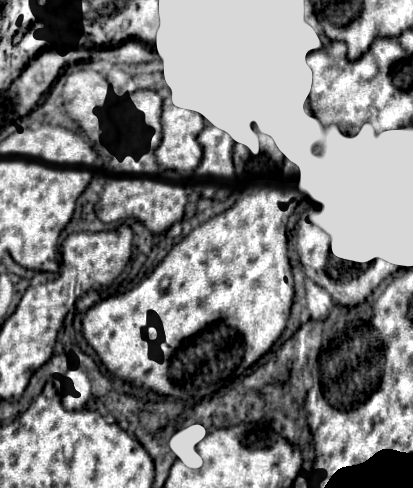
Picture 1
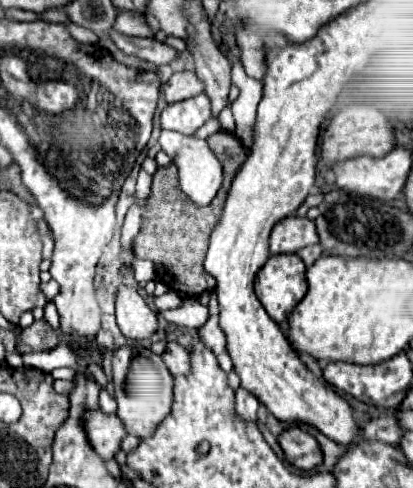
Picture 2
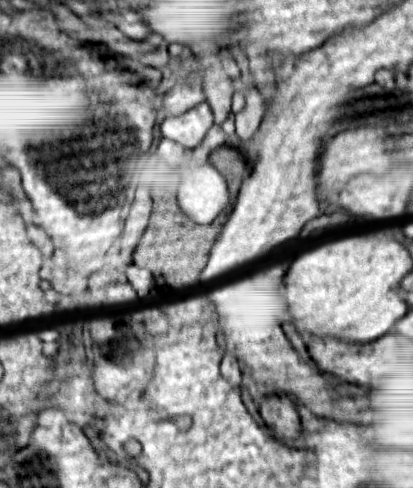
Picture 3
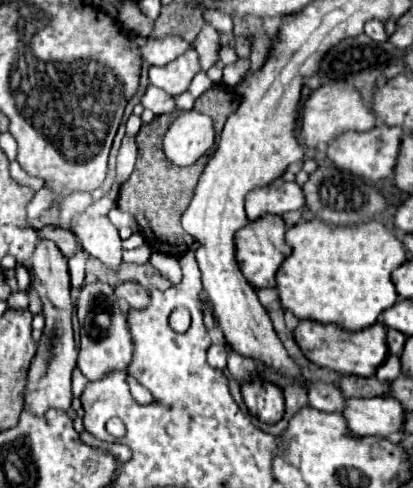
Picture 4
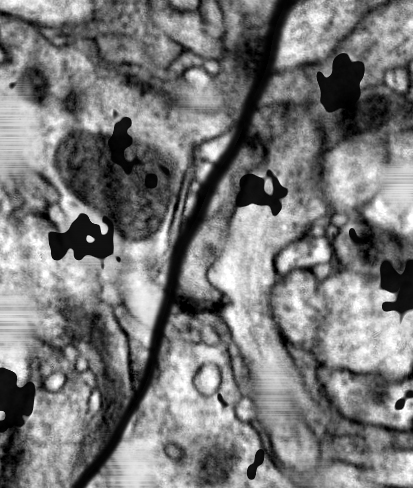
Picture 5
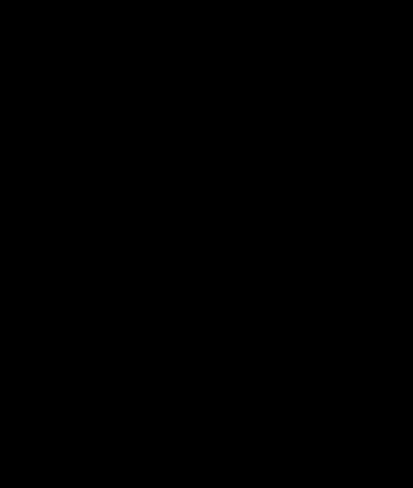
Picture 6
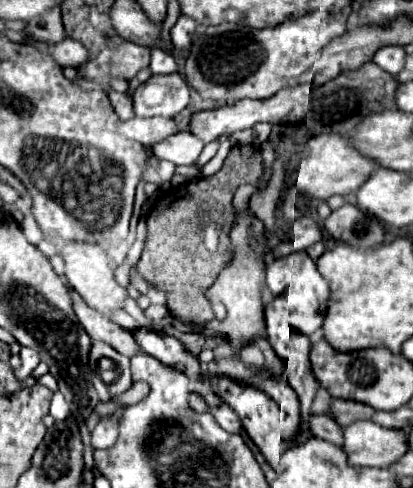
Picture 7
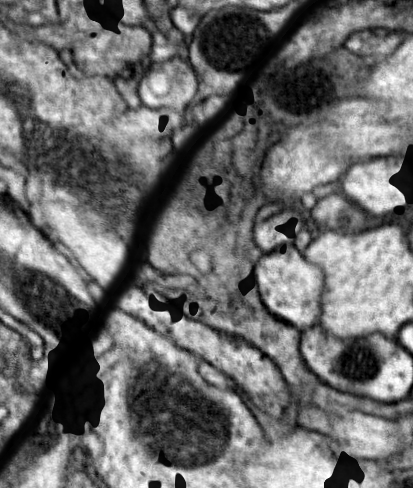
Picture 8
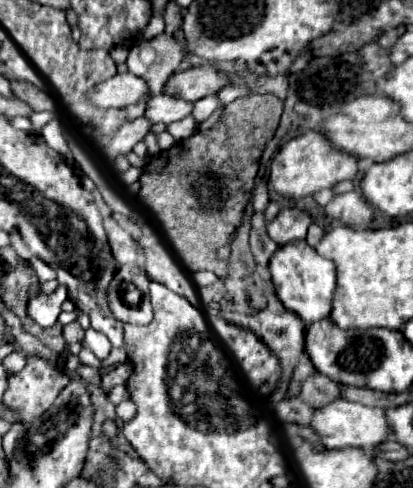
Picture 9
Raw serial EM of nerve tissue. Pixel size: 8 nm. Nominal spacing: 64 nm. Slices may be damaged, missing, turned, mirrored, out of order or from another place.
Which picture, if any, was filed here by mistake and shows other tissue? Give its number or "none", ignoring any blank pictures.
1

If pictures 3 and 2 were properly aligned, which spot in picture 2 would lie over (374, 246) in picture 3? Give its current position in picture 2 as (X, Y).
(385, 266)

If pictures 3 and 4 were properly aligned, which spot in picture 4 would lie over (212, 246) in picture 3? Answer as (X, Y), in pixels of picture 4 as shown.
(195, 187)

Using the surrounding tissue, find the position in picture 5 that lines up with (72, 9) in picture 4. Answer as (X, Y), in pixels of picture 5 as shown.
(119, 81)

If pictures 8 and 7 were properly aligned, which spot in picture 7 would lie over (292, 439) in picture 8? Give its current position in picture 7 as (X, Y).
(292, 445)

